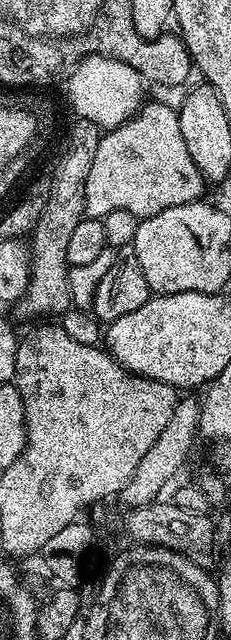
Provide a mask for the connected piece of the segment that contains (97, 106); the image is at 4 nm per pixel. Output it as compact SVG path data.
M87 55L80 59L70 68L71 76L67 79L67 99L71 102L71 107L76 111L80 120L92 122L94 126L102 129L119 127L122 123L127 123L138 113L140 107L145 102L143 87L145 80L133 65L125 65L125 61L117 61L108 55Z

